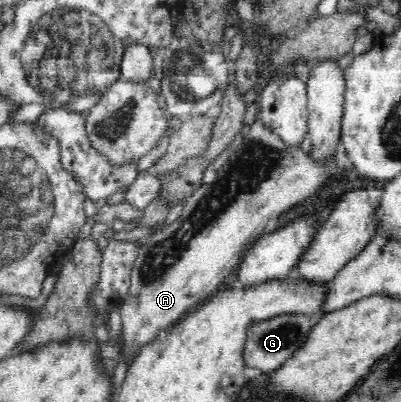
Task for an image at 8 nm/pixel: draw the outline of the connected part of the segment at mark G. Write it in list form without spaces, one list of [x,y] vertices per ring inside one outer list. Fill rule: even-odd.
[[[301,313],[283,314],[279,318],[271,318],[264,322],[255,322],[249,328],[249,336],[247,336],[247,344],[243,348],[243,357],[247,366],[258,368],[263,372],[269,372],[281,368],[283,364],[290,360],[299,348],[303,348],[303,344],[307,342],[313,326],[317,323],[318,318],[312,315]]]

